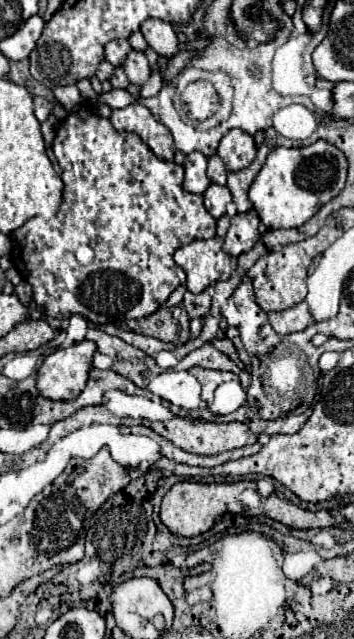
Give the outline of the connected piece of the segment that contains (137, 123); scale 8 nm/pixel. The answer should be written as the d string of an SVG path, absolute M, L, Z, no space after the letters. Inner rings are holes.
M129 104L127 108L113 110L109 120L117 132L137 134L159 160L165 160L165 162L173 160L175 150L173 150L171 132L161 122L157 122L145 106Z

